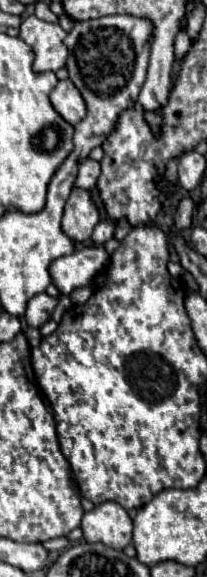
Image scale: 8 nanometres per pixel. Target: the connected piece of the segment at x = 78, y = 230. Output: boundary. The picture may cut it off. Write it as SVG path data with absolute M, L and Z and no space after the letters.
M74 188L62 216L62 232L74 242L84 242L86 238L90 238L92 228L96 226L98 220L100 214L90 198L90 192Z

